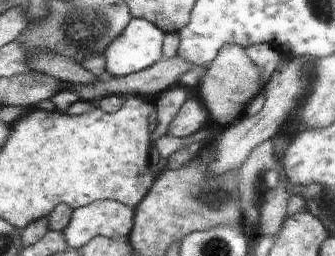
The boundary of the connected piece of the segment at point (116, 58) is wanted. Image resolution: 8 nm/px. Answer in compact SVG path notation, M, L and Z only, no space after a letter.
M134 17L104 52L106 72L124 77L145 70L161 58L161 46L162 29L147 19Z

